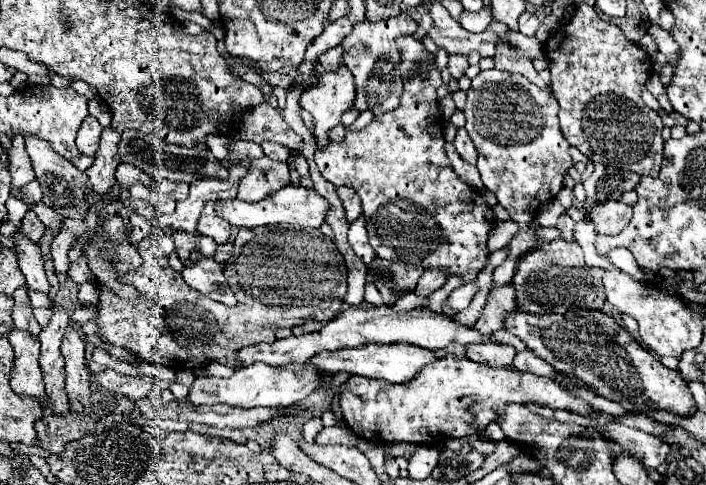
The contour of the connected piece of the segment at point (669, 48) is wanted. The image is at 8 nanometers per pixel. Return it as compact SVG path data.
M652 24L652 26L648 28L648 34L656 40L658 50L668 58L668 64L670 64L670 66L676 66L678 54L680 54L680 46L674 42L672 34L666 32L666 30L662 30L662 28L656 26L656 24Z

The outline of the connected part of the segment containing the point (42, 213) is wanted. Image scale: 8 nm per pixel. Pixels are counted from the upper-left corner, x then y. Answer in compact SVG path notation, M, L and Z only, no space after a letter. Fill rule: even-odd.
M38 202L38 204L30 206L30 210L34 210L34 212L38 214L38 218L44 222L46 228L50 228L50 230L62 230L62 228L64 228L64 216L58 214L58 212L54 212L54 210L48 208L46 204Z

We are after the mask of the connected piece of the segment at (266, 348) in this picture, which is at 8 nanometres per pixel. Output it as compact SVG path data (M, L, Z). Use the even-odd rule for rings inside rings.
M380 306L380 308L348 308L342 314L338 314L334 320L330 320L322 330L312 332L312 334L302 334L302 336L290 336L284 340L276 340L274 344L254 344L248 348L242 348L238 352L240 360L244 366L250 366L258 360L270 364L270 366L284 366L288 362L308 362L318 352L324 350L340 350L340 348L358 348L370 342L380 342L380 344L390 344L390 342L408 342L416 344L428 350L440 350L446 348L450 342L458 344L480 344L492 340L492 336L480 336L476 330L470 326L460 326L446 314L436 314L424 308L418 310L408 310L408 312L398 312L392 310L390 306Z

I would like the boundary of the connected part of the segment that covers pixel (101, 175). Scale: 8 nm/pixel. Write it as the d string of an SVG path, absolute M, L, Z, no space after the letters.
M112 126L102 130L98 154L94 158L94 164L86 170L86 176L90 178L90 184L98 194L106 194L116 184L114 172L120 164L118 150L116 150L118 142L120 142L120 132L116 132Z

